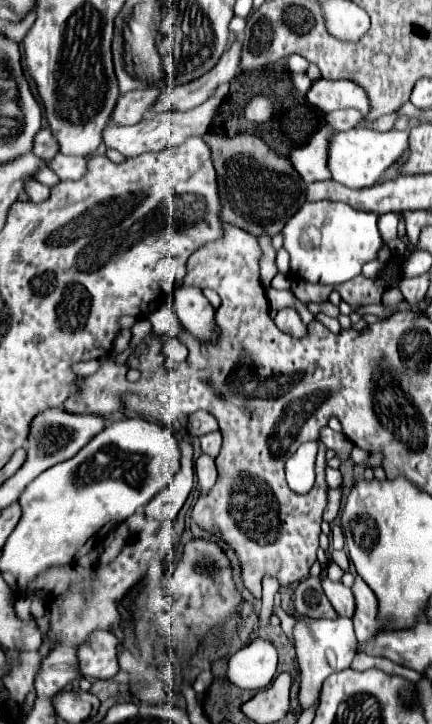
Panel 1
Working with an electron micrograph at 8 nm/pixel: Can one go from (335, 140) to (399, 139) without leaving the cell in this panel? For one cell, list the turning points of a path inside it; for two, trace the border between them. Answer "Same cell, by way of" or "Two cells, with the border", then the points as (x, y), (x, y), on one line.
Same cell, by way of (346, 145), (377, 146)

